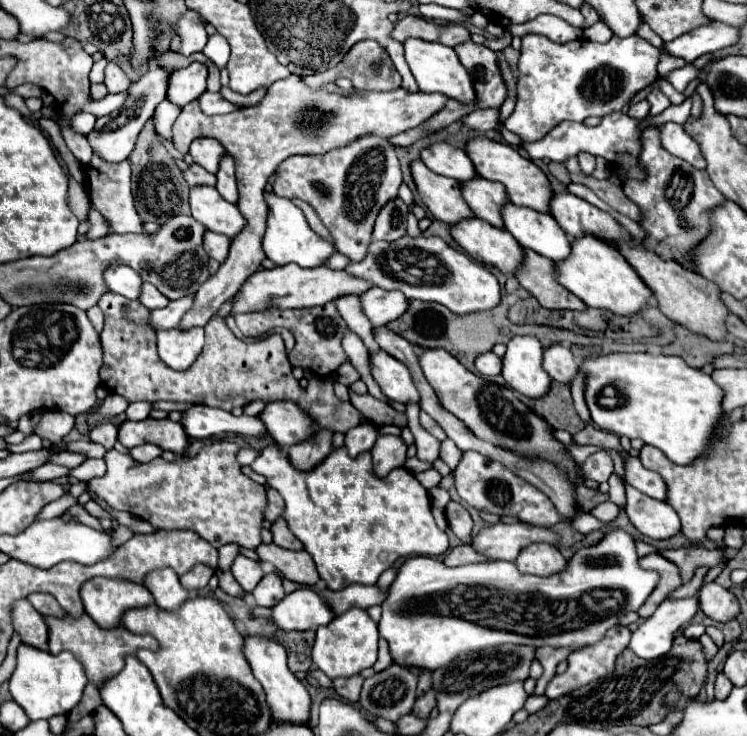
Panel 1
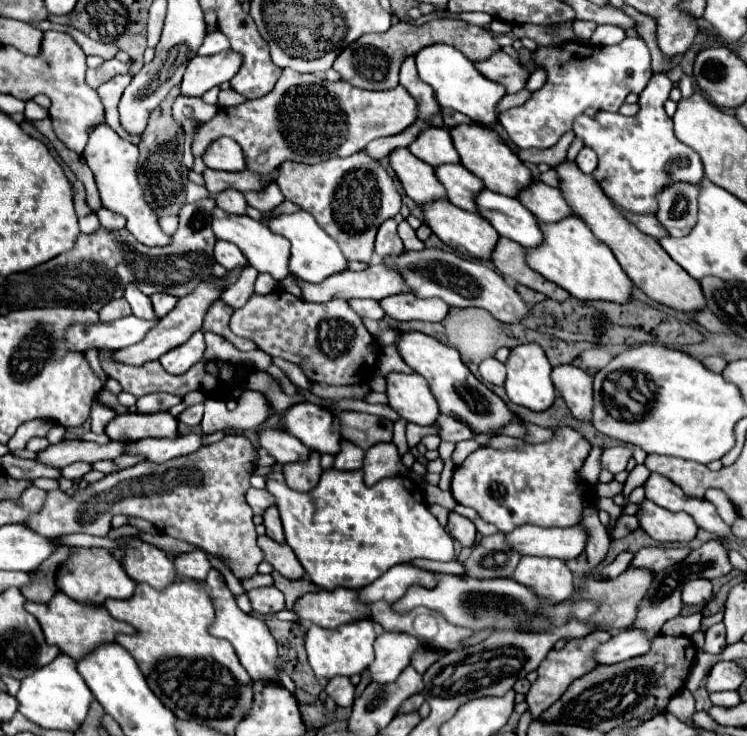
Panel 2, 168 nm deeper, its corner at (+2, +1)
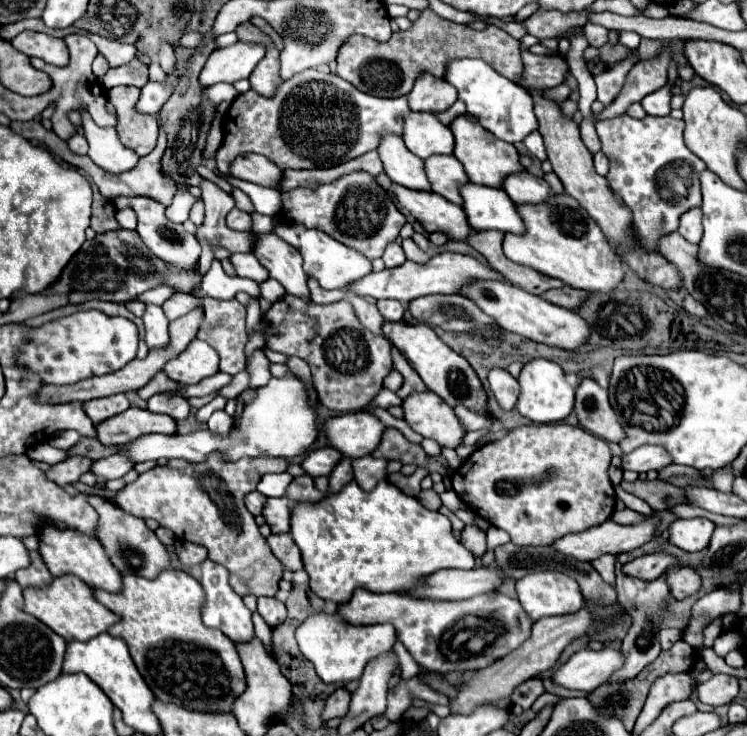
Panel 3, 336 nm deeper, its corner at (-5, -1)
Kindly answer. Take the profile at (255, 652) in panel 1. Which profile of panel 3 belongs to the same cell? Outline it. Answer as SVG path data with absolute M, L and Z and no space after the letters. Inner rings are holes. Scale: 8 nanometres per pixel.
M209 559L201 563L201 579L199 579L203 591L205 591L205 601L201 607L201 619L207 627L221 629L231 641L249 641L255 631L253 631L253 621L251 621L251 611L245 607L243 599L231 589L229 585L229 573L223 565L217 565Z

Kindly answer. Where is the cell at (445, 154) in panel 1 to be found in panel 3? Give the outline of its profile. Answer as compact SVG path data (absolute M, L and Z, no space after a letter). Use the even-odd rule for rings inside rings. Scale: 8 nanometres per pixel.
M409 113L403 123L403 141L409 151L417 157L427 159L431 155L451 155L453 135L447 125L443 125L431 113Z

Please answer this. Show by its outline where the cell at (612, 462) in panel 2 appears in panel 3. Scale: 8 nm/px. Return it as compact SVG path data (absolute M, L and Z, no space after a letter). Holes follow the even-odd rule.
M643 445L623 457L623 469L631 469L637 473L661 471L671 463L673 463L671 455L663 447L653 447L653 445Z

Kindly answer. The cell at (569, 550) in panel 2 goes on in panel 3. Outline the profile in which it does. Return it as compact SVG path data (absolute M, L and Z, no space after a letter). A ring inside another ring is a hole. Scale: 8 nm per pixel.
M647 515L643 521L639 523L633 523L633 525L619 525L615 521L607 521L599 527L593 527L591 531L583 531L583 533L571 533L571 535L565 535L563 539L557 539L555 545L555 551L563 551L563 555L571 555L579 561L593 561L605 553L611 553L611 555L619 555L619 553L629 553L633 549L639 549L643 547L645 543L649 543L653 537L655 537L655 531L659 527L659 519L655 515Z

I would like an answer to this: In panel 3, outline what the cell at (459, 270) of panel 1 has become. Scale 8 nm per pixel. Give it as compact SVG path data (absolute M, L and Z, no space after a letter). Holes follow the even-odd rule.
M503 281L471 283L471 287L467 287L467 291L461 291L461 295L475 299L475 303L479 303L479 307L483 311L487 311L487 315L491 315L505 331L517 333L517 335L537 341L537 343L545 343L549 347L573 351L573 349L583 347L591 333L587 321L577 311L553 305L553 303L545 301L543 297L527 293L511 283L503 283Z

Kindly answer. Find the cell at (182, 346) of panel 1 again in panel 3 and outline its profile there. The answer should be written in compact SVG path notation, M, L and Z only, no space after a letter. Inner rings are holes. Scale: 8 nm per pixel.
M193 339L183 353L165 363L163 371L181 385L197 385L219 371L219 355L207 343Z

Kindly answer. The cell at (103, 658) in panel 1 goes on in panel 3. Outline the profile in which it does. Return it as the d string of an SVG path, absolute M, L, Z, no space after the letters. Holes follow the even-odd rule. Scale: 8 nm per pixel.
M73 575L53 577L53 581L45 587L25 587L23 599L25 599L23 611L31 613L39 621L43 621L65 641L71 641L71 639L89 641L91 637L105 633L113 623L119 621L119 617L113 611L103 607L99 601L95 601L93 589Z

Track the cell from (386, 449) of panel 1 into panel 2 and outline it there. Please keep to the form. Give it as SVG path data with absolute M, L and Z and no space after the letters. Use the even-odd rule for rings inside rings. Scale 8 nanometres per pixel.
M378 443L366 451L362 471L364 471L366 485L374 485L384 477L402 475L408 469L404 467L398 447L394 443Z

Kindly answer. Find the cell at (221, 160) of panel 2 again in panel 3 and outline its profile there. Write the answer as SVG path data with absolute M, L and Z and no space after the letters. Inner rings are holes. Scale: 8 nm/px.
M243 155L231 165L231 177L279 189L283 171L263 155Z

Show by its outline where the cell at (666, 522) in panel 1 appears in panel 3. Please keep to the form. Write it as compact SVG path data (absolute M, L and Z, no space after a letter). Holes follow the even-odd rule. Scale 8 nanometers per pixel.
M677 519L671 523L669 541L683 551L703 551L709 545L715 523L709 519Z

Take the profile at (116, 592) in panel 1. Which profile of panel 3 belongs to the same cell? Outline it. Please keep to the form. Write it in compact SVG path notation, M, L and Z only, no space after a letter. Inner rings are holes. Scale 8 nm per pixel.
M45 517L39 519L39 553L43 555L47 569L55 577L71 573L71 575L79 577L81 581L85 581L89 587L93 587L93 589L99 587L99 589L105 589L111 593L119 591L119 587L121 587L121 573L105 557L103 545L95 537L89 537L81 531L71 531L63 523L55 523Z

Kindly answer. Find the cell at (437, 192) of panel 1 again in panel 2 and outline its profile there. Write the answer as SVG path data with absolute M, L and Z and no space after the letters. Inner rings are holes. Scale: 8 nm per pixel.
M396 149L390 153L390 165L396 171L406 195L416 205L428 205L438 199L446 199L444 185L436 179L430 165L416 159L408 149Z

